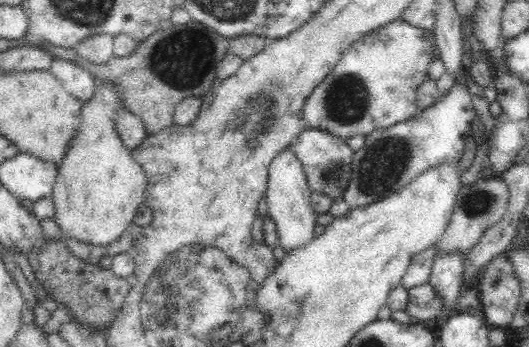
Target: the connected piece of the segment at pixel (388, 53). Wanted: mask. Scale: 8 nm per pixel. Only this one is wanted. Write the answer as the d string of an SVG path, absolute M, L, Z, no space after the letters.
M403 19L390 21L363 35L343 52L331 73L307 96L303 106L306 126L329 132L346 141L351 136L366 136L373 130L407 121L418 112L417 88L428 75L427 69L433 61L435 49L434 30L415 27Z

